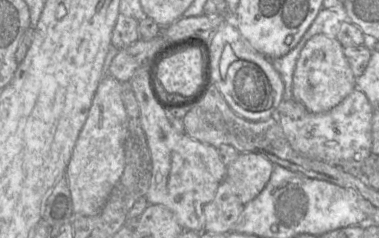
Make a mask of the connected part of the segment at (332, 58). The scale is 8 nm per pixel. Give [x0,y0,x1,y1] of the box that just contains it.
[292,34,356,113]

